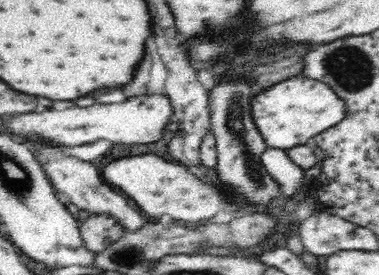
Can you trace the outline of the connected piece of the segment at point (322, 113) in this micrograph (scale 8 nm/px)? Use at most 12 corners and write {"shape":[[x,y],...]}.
{"shape":[[308,76],[252,99],[267,146],[310,145],[346,100]]}

